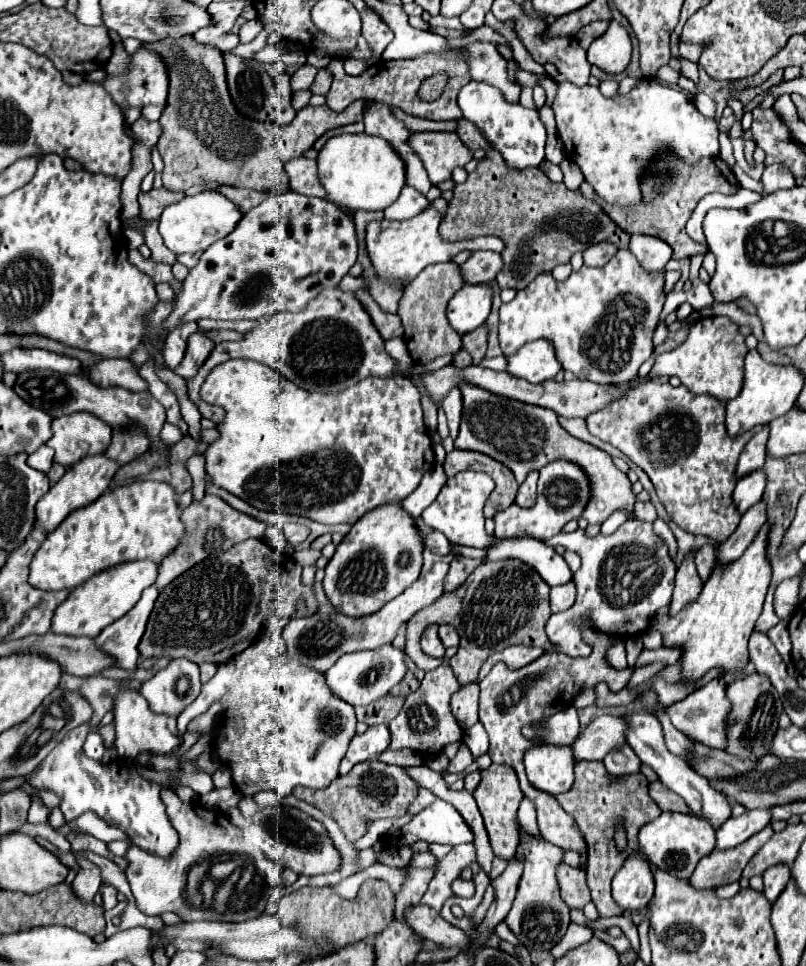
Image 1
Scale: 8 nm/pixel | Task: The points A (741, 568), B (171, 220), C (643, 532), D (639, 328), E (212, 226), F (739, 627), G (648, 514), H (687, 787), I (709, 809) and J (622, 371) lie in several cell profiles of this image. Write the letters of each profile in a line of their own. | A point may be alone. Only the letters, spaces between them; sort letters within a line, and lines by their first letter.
A F
B E
C
D J
G
H I

